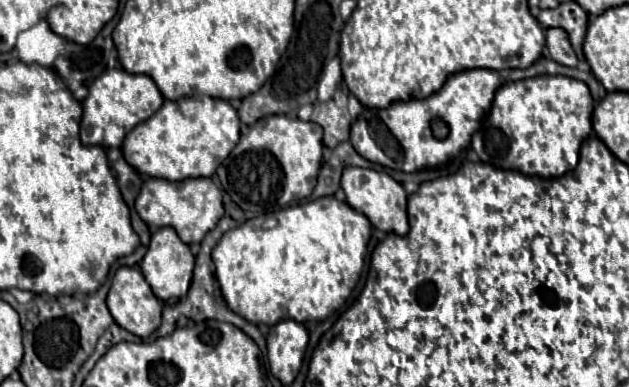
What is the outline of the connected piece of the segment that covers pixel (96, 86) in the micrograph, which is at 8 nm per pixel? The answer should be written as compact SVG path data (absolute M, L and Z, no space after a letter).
M121 68L107 69L88 86L87 98L83 102L81 120L81 142L97 144L103 148L121 146L125 134L147 120L163 104L163 94L147 74L127 74Z

